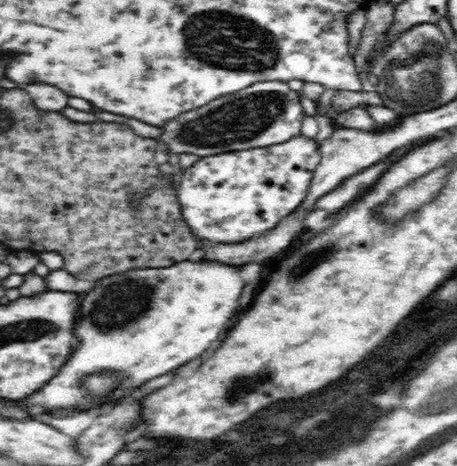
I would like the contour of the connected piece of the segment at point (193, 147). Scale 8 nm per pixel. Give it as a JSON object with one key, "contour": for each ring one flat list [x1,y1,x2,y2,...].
{"contour":[[283,81,253,83,165,123,157,140,161,147,175,155,193,153,201,157,289,142,301,134,302,121,306,117,300,94]]}

